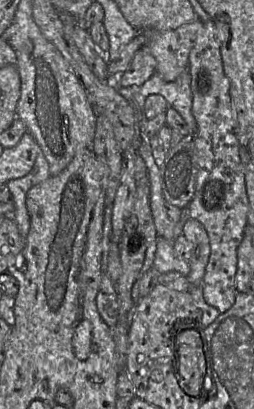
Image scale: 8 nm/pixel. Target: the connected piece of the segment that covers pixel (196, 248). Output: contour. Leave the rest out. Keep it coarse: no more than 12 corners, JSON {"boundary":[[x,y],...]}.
{"boundary":[[193,218],[183,234],[192,245],[189,283],[202,285],[210,255],[208,234]]}

